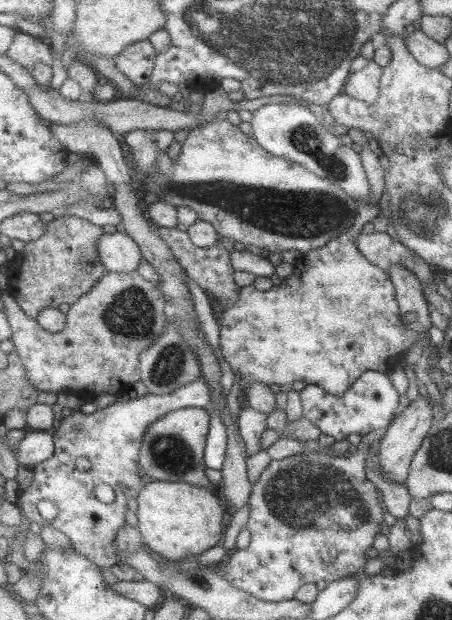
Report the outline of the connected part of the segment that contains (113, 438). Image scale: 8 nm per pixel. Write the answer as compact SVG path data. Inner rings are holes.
M199 375L192 383L181 386L170 394L157 395L148 392L140 396L132 395L127 402L116 401L90 414L73 410L70 415L58 422L58 426L52 431L56 445L54 456L29 468L33 471L33 481L26 489L18 493L16 502L24 513L24 517L28 518L30 522L37 523L41 528L50 526L64 532L70 538L74 549L78 550L78 553L84 555L84 557L90 558L90 561L94 561L94 564L98 565L100 569L118 565L119 556L114 550L114 541L117 541L118 533L126 527L128 502L132 498L137 499L142 489L147 485L141 473L141 448L146 431L151 424L173 410L186 407L204 409L209 400L209 385ZM82 456L86 457L91 464L91 467L87 470L78 470L76 460L82 458ZM100 484L108 484L114 490L116 494L114 501L106 503L96 498L96 486L100 486ZM120 484L124 484L126 489L120 488ZM40 500L49 500L58 508L59 514L53 521L44 520L42 514L38 512L38 502Z

